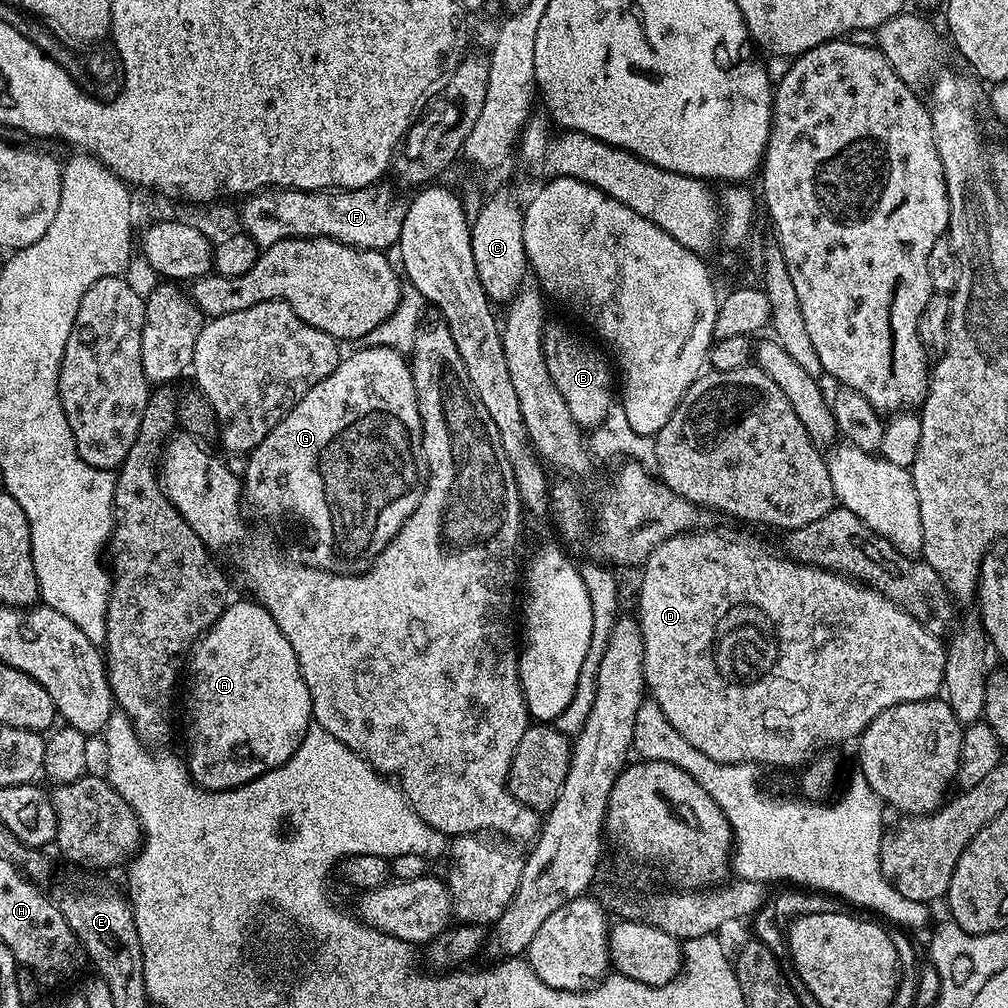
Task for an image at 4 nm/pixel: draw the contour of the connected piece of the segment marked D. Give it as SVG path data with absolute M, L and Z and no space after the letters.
M707 528L682 532L662 542L644 561L644 573L640 576L638 619L644 647L644 686L647 695L656 700L662 714L666 714L670 726L674 726L674 730L678 730L690 746L698 746L702 754L723 764L803 765L813 759L815 748L840 744L843 740L855 741L866 726L882 714L882 710L895 704L930 700L941 695L946 670L945 641L930 634L914 617L906 614L906 610L873 588L857 584L839 572L828 572L824 568L815 568L813 564L801 564L798 560L785 558L779 551L768 552L767 546L756 536L747 536L744 532L715 532Z

